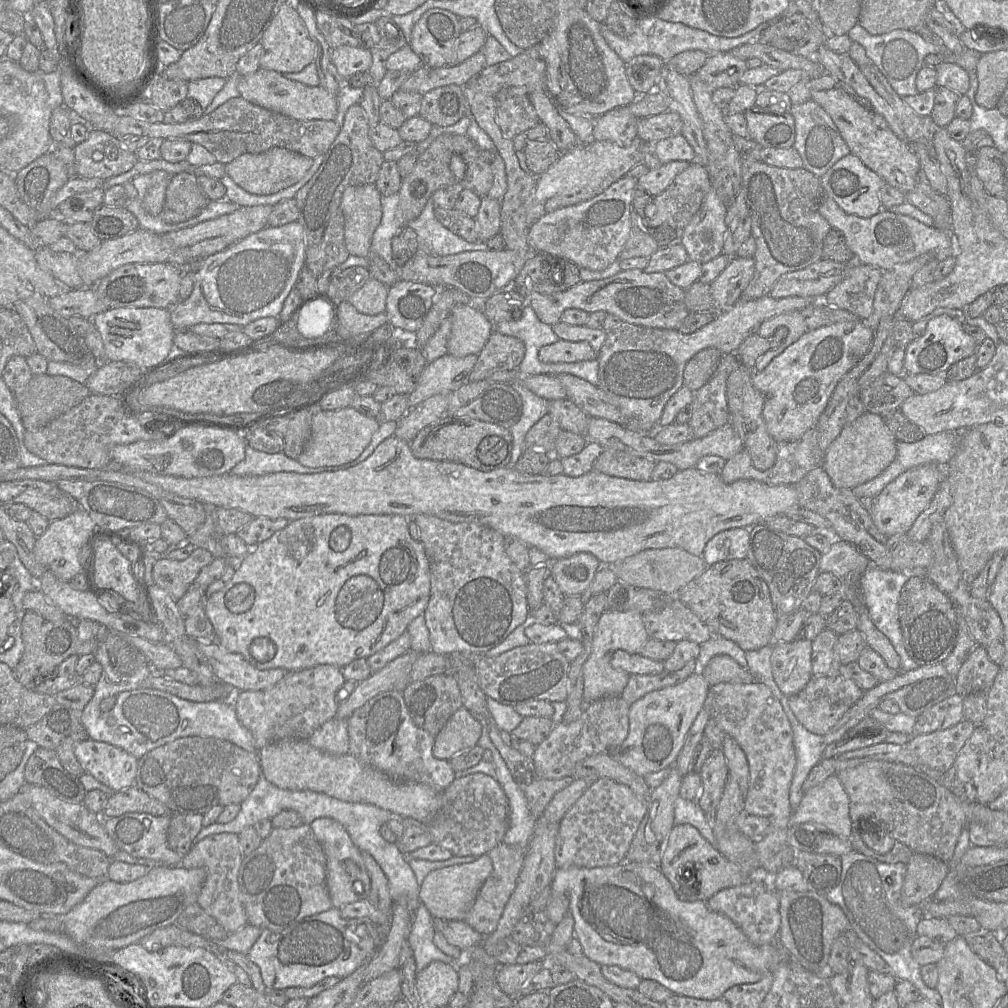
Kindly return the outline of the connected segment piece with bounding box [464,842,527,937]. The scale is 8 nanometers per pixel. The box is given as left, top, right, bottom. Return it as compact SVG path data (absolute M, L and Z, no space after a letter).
M501 842L487 854L492 860L492 873L481 887L464 920L468 925L484 937L494 932L497 928L505 905L516 887L518 876L524 863L526 849L527 848L511 846Z

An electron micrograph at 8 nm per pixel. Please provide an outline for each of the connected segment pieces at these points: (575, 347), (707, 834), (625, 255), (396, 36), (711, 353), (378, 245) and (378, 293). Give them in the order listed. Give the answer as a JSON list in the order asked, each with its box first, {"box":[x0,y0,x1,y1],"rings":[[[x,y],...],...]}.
[{"box":[538,339,597,363],"rings":[[[562,339],[541,347],[538,353],[539,360],[543,363],[575,363],[595,360],[597,355],[586,341],[570,342]]]},{"box":[674,796,716,848],"rings":[[[679,796],[674,806],[674,822],[676,824],[690,824],[716,848],[716,839],[713,832],[712,821],[704,814],[696,801]]]},{"box":[618,202,659,261],"rings":[[[631,202],[629,237],[618,257],[618,261],[636,257],[649,258],[659,249],[654,238],[648,233],[645,217],[643,218],[632,208]]]},{"box":[368,16,407,84],"rings":[[[382,16],[375,24],[380,40],[370,49],[372,63],[368,71],[373,78],[373,84],[379,83],[387,72],[388,57],[407,44],[402,29],[391,17]]]},{"box":[684,348,722,392],"rings":[[[706,348],[696,353],[684,369],[684,385],[695,392],[704,386],[716,370],[722,353],[716,348]]]},{"box":[370,192,401,270],"rings":[[[399,192],[390,196],[381,195],[382,219],[376,228],[371,241],[370,253],[380,256],[393,270],[397,269],[397,263],[392,257],[392,239],[401,232],[396,211],[399,207]]]},{"box":[347,278,388,315],"rings":[[[375,278],[368,280],[347,300],[357,311],[367,315],[376,315],[386,311],[388,287]]]}]

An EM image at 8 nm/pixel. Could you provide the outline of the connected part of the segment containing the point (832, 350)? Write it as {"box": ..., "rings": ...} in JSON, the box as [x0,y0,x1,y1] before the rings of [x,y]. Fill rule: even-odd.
{"box":[752,319,874,442],"rings":[[[860,319],[822,326],[804,333],[764,370],[752,370],[752,384],[764,400],[762,415],[769,435],[776,442],[792,442],[816,427],[838,381],[863,358],[873,339],[874,331]]]}

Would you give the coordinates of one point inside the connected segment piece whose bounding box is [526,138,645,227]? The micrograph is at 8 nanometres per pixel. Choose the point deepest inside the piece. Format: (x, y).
(578, 175)

